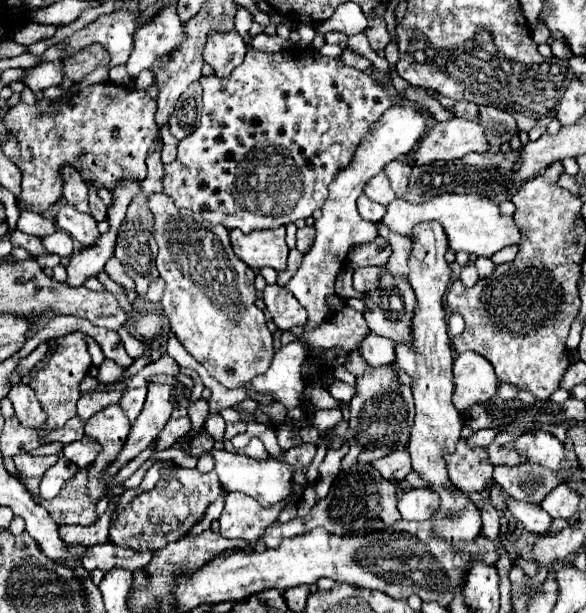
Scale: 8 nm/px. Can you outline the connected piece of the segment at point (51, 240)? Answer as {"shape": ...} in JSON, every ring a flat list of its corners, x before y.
{"shape":[[56,230,54,234,50,234,50,236,44,236,42,238,42,244,46,246,46,250,50,252,50,254,58,254,58,256,70,256,72,254,72,238,66,234,66,232,62,232,62,230]]}

